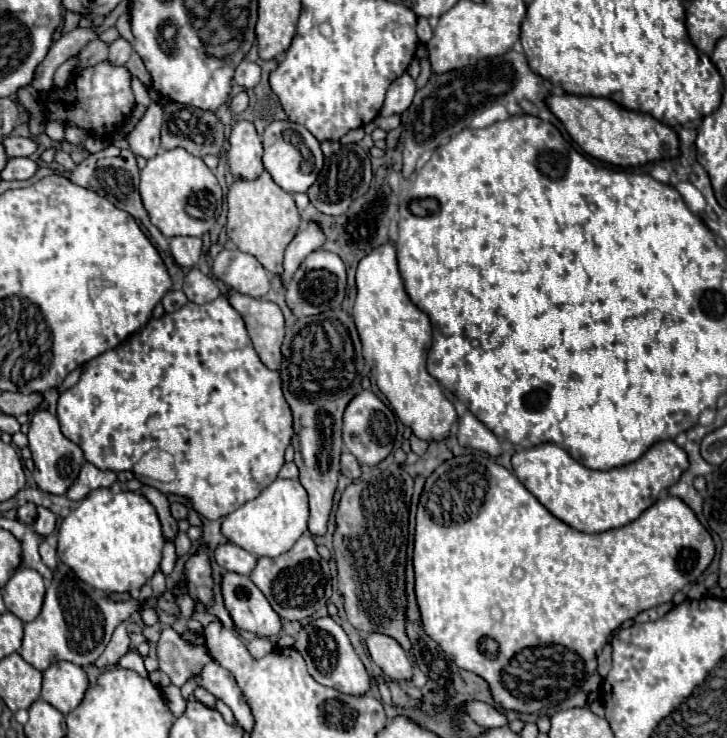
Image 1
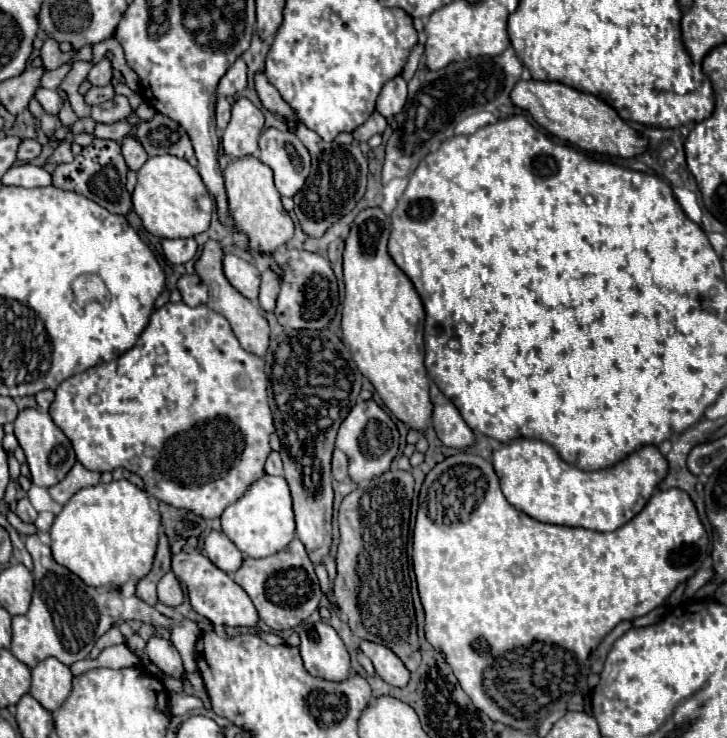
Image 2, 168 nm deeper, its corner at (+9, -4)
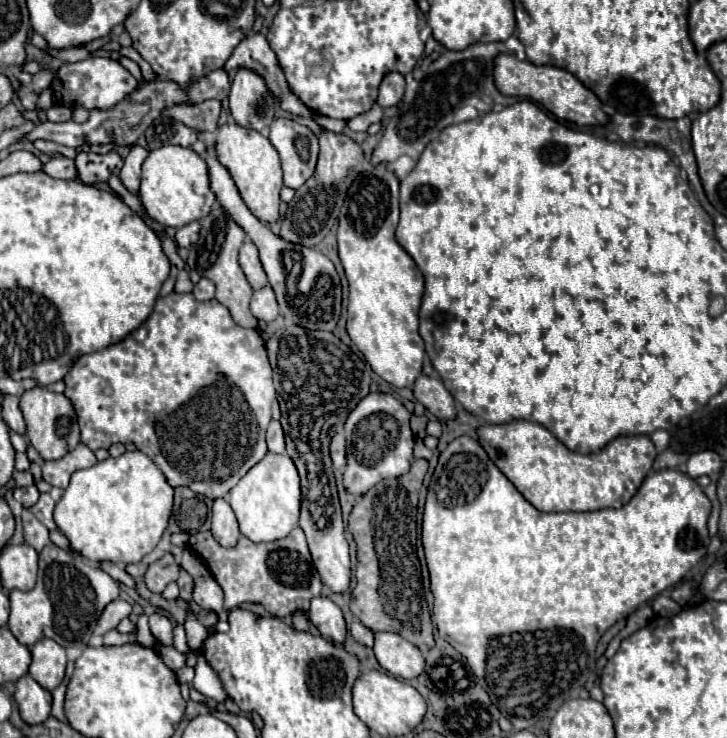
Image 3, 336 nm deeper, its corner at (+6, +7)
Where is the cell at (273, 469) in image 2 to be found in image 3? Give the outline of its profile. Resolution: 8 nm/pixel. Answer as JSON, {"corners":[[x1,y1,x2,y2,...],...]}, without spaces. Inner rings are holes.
{"corners":[[271,420,267,428,267,446,269,452,285,452,285,434,279,420]]}

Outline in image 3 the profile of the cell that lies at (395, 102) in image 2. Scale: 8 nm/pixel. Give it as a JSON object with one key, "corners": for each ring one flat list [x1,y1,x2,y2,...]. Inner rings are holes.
{"corners":[[389,72,389,74,381,80,377,104,379,104,381,108,395,106,395,104,403,98,403,92,405,92,405,78,403,78,399,72]]}

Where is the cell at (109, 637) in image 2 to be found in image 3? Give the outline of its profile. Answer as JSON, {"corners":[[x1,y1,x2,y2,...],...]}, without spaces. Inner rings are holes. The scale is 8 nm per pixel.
{"corners":[[115,598,113,602,109,602,103,610,103,614,99,616,97,620,97,626,95,626,95,634,105,634,113,628,117,628,117,624,127,618,131,614,131,604,121,600,121,598]]}

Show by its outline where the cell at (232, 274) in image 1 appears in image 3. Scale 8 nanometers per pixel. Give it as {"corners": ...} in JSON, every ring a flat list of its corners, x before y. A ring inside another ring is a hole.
{"corners":[[249,238,241,246,239,264,241,264,241,268,243,268,243,272,245,272,245,276,247,276,253,290,261,290,263,286,267,286,267,274,263,272,263,266,259,262,257,246]]}

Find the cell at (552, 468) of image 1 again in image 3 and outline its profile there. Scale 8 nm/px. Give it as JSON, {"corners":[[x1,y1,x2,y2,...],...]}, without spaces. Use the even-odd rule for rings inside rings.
{"corners":[[513,420,507,424,483,424,477,428,477,440,491,462,513,482,513,486,541,512,587,512,601,508,621,508,651,472,657,450,649,436,619,436,607,448,595,454,579,454,561,444,547,428,529,420]]}

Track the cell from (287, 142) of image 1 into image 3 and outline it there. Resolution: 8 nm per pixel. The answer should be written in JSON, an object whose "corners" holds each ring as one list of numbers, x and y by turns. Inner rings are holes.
{"corners":[[275,118,269,140,277,148,283,164,283,184,297,190,315,172,319,144,317,136,303,124,287,118]]}

